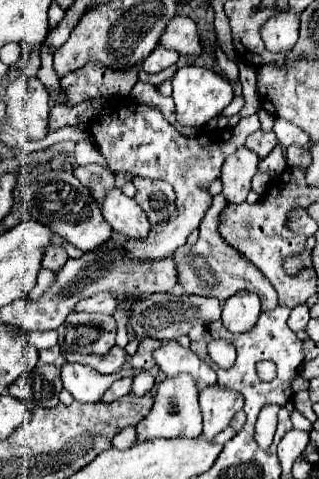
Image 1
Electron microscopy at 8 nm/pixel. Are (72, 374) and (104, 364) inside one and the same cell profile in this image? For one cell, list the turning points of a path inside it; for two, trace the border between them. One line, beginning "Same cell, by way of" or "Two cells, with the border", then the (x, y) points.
Two cells, with the border (62, 362), (85, 365), (91, 367), (92, 369), (95, 369), (98, 373), (101, 373), (102, 375), (112, 374), (114, 372), (119, 371), (123, 367)

